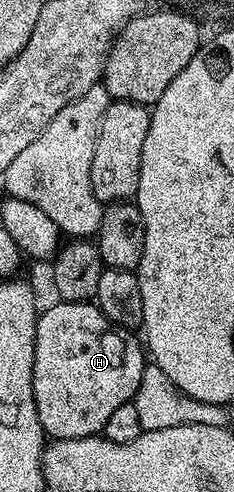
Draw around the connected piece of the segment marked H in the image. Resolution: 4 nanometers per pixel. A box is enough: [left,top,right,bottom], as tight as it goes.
[34,301,146,439]

